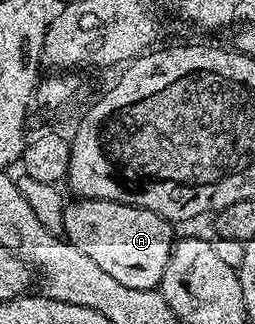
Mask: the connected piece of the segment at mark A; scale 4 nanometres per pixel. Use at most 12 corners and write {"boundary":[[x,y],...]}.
{"boundary":[[74,198],[61,235],[132,290],[157,289],[175,225]]}

